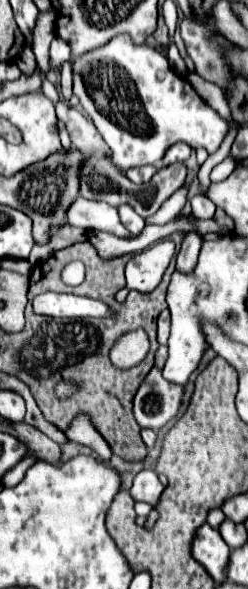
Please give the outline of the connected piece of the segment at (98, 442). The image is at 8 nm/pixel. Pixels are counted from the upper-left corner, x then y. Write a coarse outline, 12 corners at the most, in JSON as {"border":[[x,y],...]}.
{"border":[[79,412],[65,436],[93,448],[101,460],[111,458],[107,440],[89,414]]}

